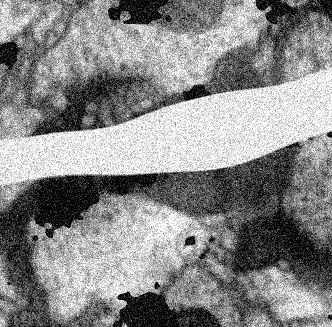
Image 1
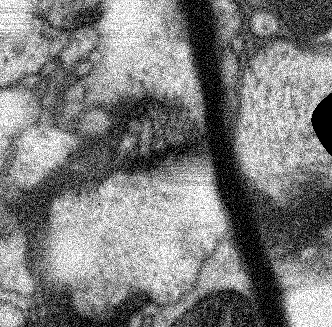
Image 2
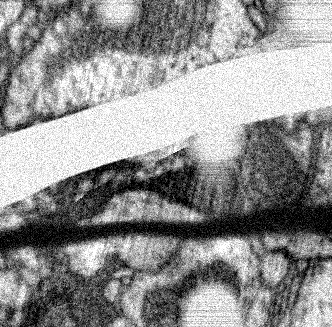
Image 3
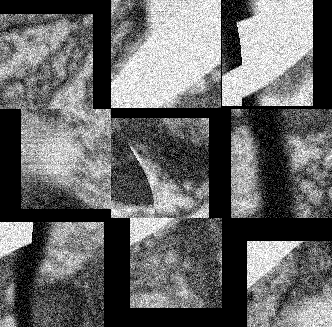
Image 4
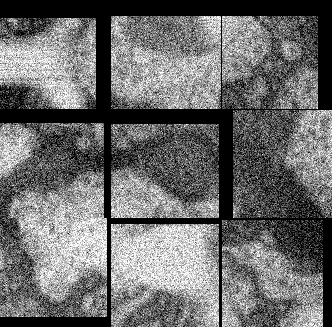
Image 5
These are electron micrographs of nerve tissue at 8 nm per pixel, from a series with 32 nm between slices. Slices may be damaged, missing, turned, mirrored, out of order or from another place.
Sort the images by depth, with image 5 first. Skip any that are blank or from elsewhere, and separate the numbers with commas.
5, 2, 1, 3, 4

